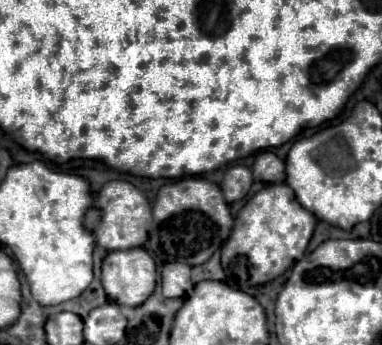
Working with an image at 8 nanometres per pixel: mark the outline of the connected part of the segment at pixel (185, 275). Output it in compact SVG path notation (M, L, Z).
M168 262L162 268L162 290L168 298L186 298L192 294L192 280L190 280L190 266L182 262Z

